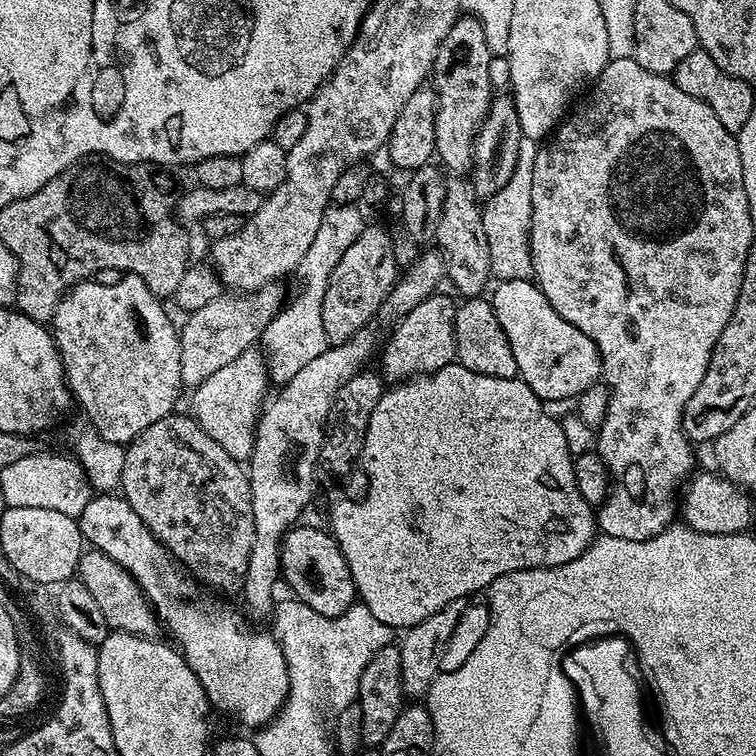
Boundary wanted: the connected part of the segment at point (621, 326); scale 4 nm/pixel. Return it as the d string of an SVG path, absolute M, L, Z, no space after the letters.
M627 56L617 60L609 59L599 80L591 85L583 100L584 105L576 113L573 111L551 133L547 143L537 150L534 160L533 220L529 230L529 250L533 258L534 280L540 285L542 294L546 294L546 302L550 302L550 306L554 306L554 310L558 310L558 314L562 314L562 318L570 322L570 326L578 326L578 330L582 330L582 334L586 334L586 338L590 338L594 346L598 346L603 375L610 381L610 406L598 430L598 451L608 468L610 487L604 503L595 509L597 529L610 538L645 540L654 538L663 528L669 527L675 521L672 520L675 516L677 519L678 493L693 475L694 444L684 432L682 418L686 402L690 402L698 382L702 382L714 346L722 330L726 330L730 314L734 314L734 306L742 290L746 258L754 246L754 222L748 213L746 186L742 182L742 158L738 154L736 136L726 130L722 122L718 122L714 110L710 110L710 106L702 102L702 98L694 98L694 94L678 90L671 78L654 74L638 66L636 60Z

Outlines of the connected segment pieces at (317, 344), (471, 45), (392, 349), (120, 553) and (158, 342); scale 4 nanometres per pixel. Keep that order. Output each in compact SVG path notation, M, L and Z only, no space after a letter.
M351 204L329 205L314 234L313 243L296 267L294 276L295 279L298 278L299 284L294 296L291 295L285 301L284 307L261 336L260 342L268 361L268 377L273 385L283 386L311 359L320 357L330 346L326 330L323 329L322 298L325 297L326 286L329 285L329 278L340 257L351 243L357 241L358 235L366 227L366 219L358 209L357 205Z
M467 14L461 15L454 22L454 26L450 26L450 34L442 38L430 73L430 83L436 89L436 156L449 173L471 173L476 132L494 99L492 63L494 57L490 46L486 46L482 22Z
M433 294L410 314L406 314L395 325L392 337L385 339L379 353L379 371L388 382L407 382L417 376L427 376L430 372L442 370L456 360L456 335L454 334L454 317L456 317L457 301L448 296Z
M93 495L78 519L85 541L136 579L163 631L165 628L173 636L180 655L202 682L209 705L251 730L259 730L273 720L288 696L288 667L271 631L255 632L243 611L235 612L220 600L212 601L208 597L211 595L158 542L146 522L134 514L123 495Z
M131 274L121 275L113 284L103 284L103 279L89 278L75 284L64 293L50 321L53 340L60 358L64 361L64 379L75 403L85 412L87 423L94 426L106 442L131 444L146 426L154 426L162 418L173 415L176 399L180 396L180 333L172 325L161 297L155 296L142 282Z

